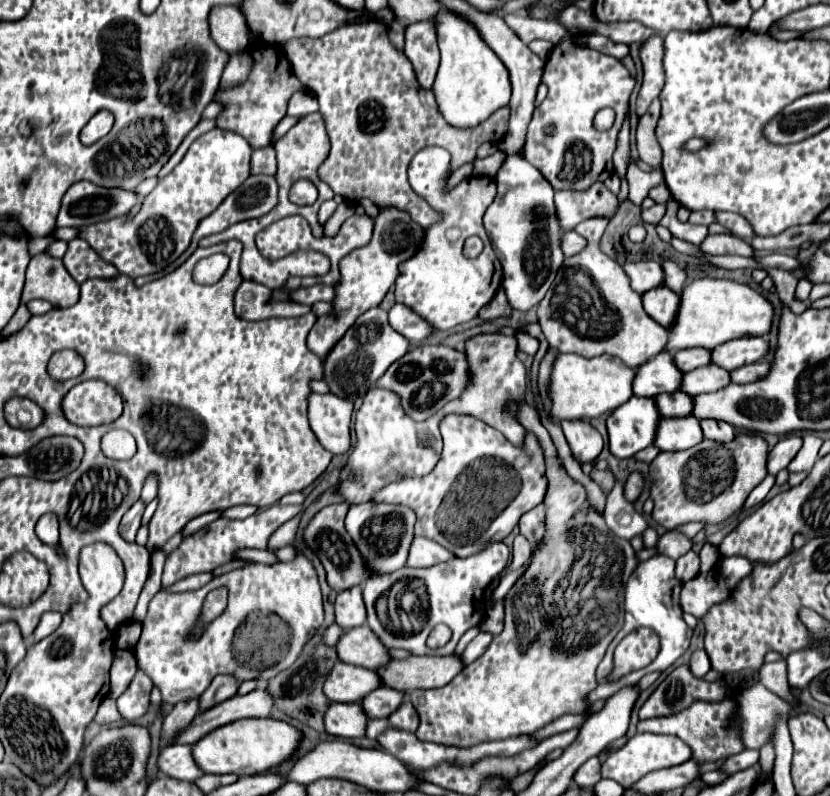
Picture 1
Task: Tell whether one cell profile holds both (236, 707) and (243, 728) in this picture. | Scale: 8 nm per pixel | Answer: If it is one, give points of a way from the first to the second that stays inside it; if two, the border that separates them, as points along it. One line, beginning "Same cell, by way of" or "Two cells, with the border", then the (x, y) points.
Two cells, with the border (193, 744), (201, 741), (202, 737), (215, 731), (218, 727), (238, 721), (238, 719), (270, 717)

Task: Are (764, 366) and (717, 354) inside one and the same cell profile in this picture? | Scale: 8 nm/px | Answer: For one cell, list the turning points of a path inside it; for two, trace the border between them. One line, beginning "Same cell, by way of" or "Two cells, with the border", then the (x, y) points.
Two cells, with the border (730, 372), (739, 369), (740, 367), (744, 367), (744, 365), (749, 365), (750, 363), (757, 363), (758, 361), (763, 361)

